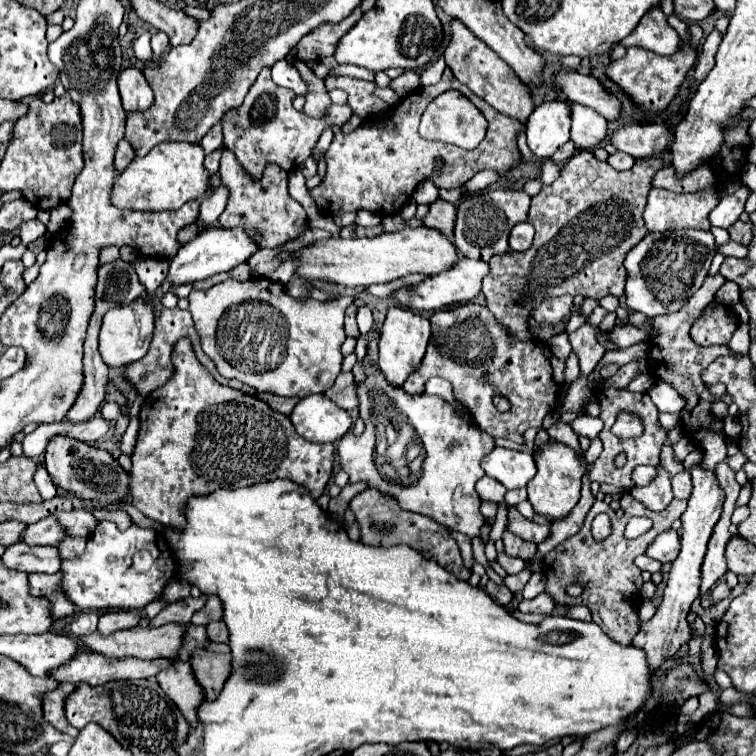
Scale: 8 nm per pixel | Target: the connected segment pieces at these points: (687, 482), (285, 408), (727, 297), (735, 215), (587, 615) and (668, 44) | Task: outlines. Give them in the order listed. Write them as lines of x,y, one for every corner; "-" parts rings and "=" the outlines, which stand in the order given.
682,470
676,476
672,476
672,490
676,498
688,498
692,494
692,478
688,470
=
264,392
257,393
256,396
264,402
268,402
276,412
286,414
286,416
292,412
292,408
294,408
296,402
298,402
298,398
280,398
280,396
274,396
274,394
=
726,281
718,292
716,292
714,300
731,307
740,302
740,291
740,287
735,282
=
742,186
740,192
724,196
720,200
720,204
710,212
710,224
720,226
720,228
730,228
740,218
740,214
744,212
746,198
748,198
746,186
=
579,605
570,608
568,614
566,615
569,618
574,618
576,620
582,620
584,622
591,622
591,611
588,607
=
660,6
650,8
648,14
642,16
640,24
634,28
632,34
628,34
620,44
626,48
630,46
642,46
652,52
660,52
662,56
676,52
680,38
678,32
666,22
666,16

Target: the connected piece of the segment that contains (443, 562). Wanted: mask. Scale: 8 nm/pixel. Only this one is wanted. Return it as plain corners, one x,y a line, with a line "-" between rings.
366,488
364,492
356,494
350,500
350,510
356,516
356,522
358,522
360,532
362,532
360,540
364,540
364,544
370,544
370,546
376,546
376,548
378,546
388,548
388,546
406,544
410,548
416,548
424,558
438,562
444,570
454,574
458,580
468,580
470,578
472,572
468,568
464,568
460,548
458,548
456,540
450,536
448,528
444,528
442,524
436,524
432,518
400,510
396,500
392,500
390,496
384,496
382,492
374,490
374,488

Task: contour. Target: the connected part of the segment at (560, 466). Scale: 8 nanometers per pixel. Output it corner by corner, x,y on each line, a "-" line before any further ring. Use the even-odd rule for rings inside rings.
548,440
540,446
534,446
532,456
536,460
538,474
528,484
528,500
532,502
538,514
548,514
554,520
560,520
572,510
572,506
580,498
580,488
582,488
582,478
586,474
586,466
582,464
574,448
562,442
556,442
556,440

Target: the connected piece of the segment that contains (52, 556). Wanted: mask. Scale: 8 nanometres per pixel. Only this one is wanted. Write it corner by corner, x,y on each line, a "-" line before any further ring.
24,542
12,544
2,554
4,566
16,568
22,572
46,572
56,574
62,564
58,546
28,546

